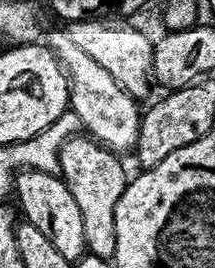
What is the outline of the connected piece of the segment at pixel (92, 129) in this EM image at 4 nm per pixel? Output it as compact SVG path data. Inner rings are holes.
M63 28L52 29L49 33L47 30L46 44L56 54L60 60L60 66L64 68L64 73L68 76L70 111L78 115L83 132L93 141L98 141L113 151L135 150L142 116L141 106L136 106L139 105L137 98L131 97L125 89L118 87L113 77L95 59L90 59L86 51L79 49L74 39L70 39L70 35Z

